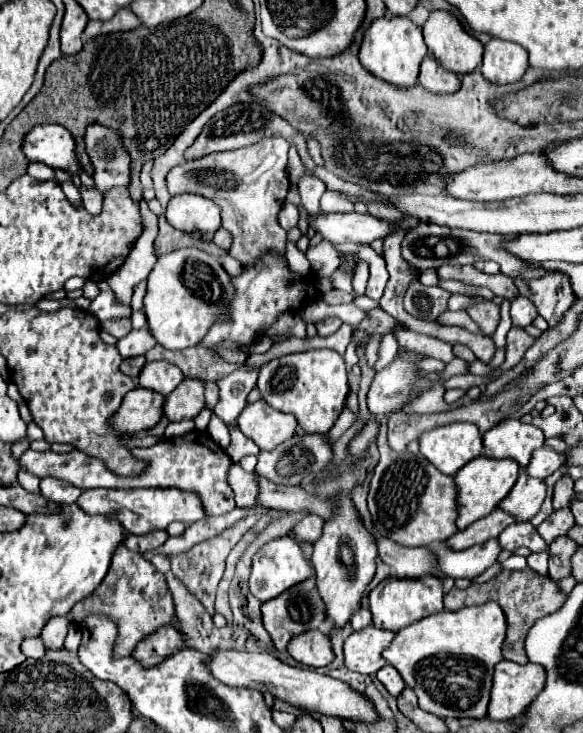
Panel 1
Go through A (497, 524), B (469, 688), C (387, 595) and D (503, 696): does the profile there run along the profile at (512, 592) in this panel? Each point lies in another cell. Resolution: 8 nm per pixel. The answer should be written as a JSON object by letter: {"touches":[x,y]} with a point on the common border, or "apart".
{"A":"apart","B":{"touches":[501,610]},"C":{"touches":[442,602]},"D":{"touches":[515,662]}}

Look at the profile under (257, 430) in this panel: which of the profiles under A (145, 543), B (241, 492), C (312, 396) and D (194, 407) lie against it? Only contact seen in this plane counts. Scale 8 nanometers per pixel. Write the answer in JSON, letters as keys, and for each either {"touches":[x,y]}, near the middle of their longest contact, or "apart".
{"A":"apart","B":"apart","C":{"touches":[281,411]},"D":"apart"}

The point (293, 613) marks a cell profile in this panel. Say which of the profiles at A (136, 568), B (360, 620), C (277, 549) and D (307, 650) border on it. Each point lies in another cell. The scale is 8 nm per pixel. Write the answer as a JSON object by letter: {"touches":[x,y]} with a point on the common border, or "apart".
{"A":"apart","B":"apart","C":{"touches":[288,588]},"D":{"touches":[299,634]}}

